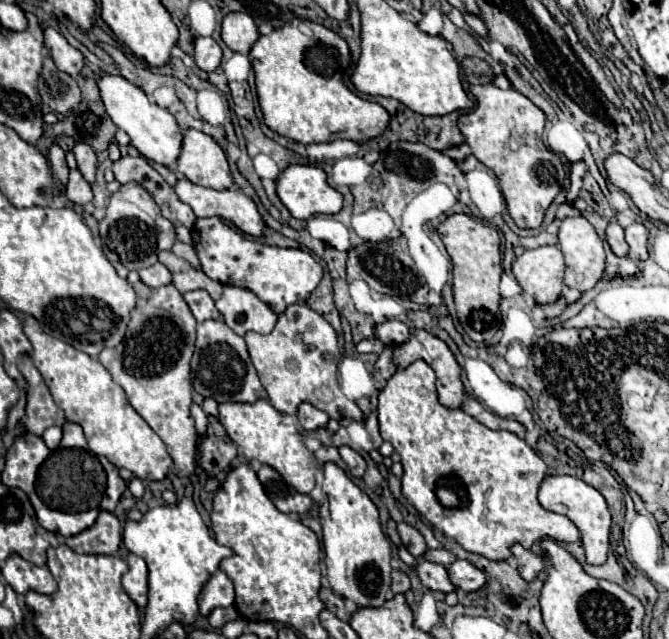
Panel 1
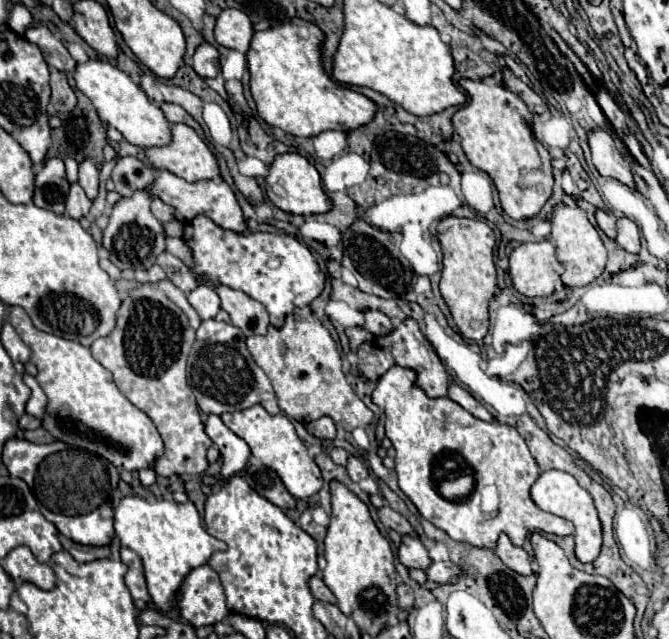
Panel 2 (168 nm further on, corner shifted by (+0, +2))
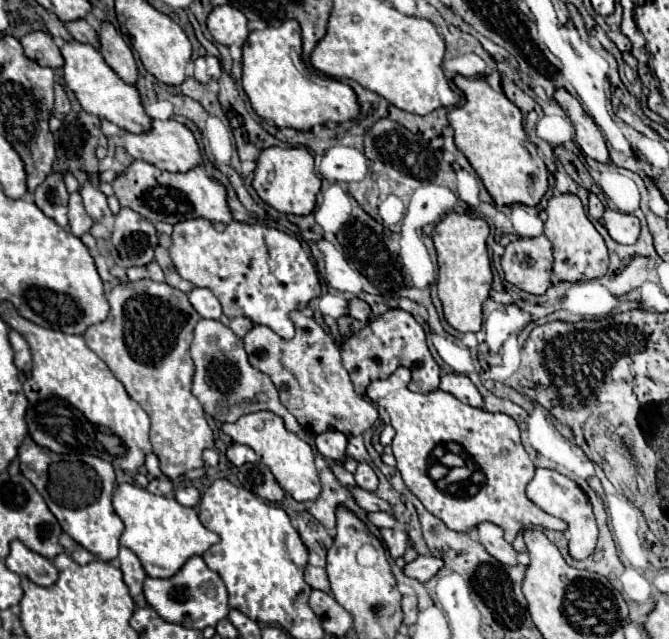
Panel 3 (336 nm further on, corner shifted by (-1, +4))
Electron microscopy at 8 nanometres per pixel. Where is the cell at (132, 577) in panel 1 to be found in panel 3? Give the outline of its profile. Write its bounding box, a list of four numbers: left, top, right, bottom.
[118,546,146,596]

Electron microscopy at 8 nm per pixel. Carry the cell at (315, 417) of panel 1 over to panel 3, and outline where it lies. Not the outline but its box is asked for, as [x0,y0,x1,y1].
[314,430,346,460]

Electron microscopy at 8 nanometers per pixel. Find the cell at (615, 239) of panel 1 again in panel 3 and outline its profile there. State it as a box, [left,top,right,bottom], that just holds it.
[588,192,604,222]

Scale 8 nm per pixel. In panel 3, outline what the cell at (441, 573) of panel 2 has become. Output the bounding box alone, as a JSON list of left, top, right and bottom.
[404,556,444,582]

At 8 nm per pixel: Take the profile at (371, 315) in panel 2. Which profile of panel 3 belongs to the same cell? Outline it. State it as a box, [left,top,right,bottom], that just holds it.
[348,298,372,322]

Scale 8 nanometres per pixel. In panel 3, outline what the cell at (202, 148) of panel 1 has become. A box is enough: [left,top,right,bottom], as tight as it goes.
[122,120,202,172]

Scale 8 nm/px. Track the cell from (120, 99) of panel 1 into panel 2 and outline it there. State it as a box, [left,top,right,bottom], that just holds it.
[75,56,171,148]

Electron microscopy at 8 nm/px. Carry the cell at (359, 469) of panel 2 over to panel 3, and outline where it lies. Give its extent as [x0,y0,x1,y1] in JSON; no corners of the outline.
[354,462,378,492]

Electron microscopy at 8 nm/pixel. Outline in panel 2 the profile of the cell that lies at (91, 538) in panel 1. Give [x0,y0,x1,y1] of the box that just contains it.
[59,536,111,562]

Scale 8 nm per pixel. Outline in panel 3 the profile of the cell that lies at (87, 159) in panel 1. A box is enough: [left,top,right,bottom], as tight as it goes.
[80,178,108,220]

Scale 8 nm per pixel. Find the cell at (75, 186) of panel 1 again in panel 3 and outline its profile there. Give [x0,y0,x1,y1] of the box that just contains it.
[68,192,92,236]

